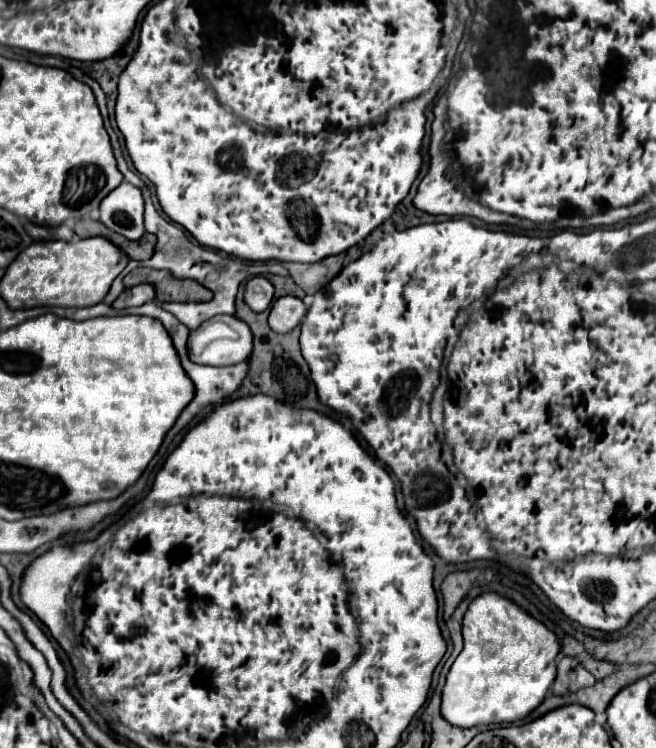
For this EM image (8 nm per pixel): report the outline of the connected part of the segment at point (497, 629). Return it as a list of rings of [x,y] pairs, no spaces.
[[[483,593],[471,601],[463,617],[463,639],[465,647],[447,673],[443,687],[443,717],[459,727],[471,727],[479,723],[513,723],[527,717],[535,707],[541,705],[549,685],[555,681],[555,659],[559,653],[559,639],[541,621],[531,617],[511,599],[499,593]]]

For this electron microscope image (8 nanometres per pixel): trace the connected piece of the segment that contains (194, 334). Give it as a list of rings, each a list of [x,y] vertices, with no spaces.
[[[216,315],[191,331],[187,347],[193,363],[215,365],[215,367],[235,365],[247,361],[247,353],[251,353],[251,329],[233,315]]]

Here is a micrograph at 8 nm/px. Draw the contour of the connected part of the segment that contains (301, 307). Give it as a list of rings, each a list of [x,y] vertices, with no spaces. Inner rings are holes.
[[[293,295],[279,297],[271,307],[269,325],[275,333],[289,333],[297,325],[301,325],[305,313],[307,313],[307,305],[301,299]]]

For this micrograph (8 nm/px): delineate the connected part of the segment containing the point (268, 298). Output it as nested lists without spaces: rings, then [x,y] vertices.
[[[253,277],[245,285],[245,303],[255,311],[263,313],[273,301],[273,285],[265,277]]]

